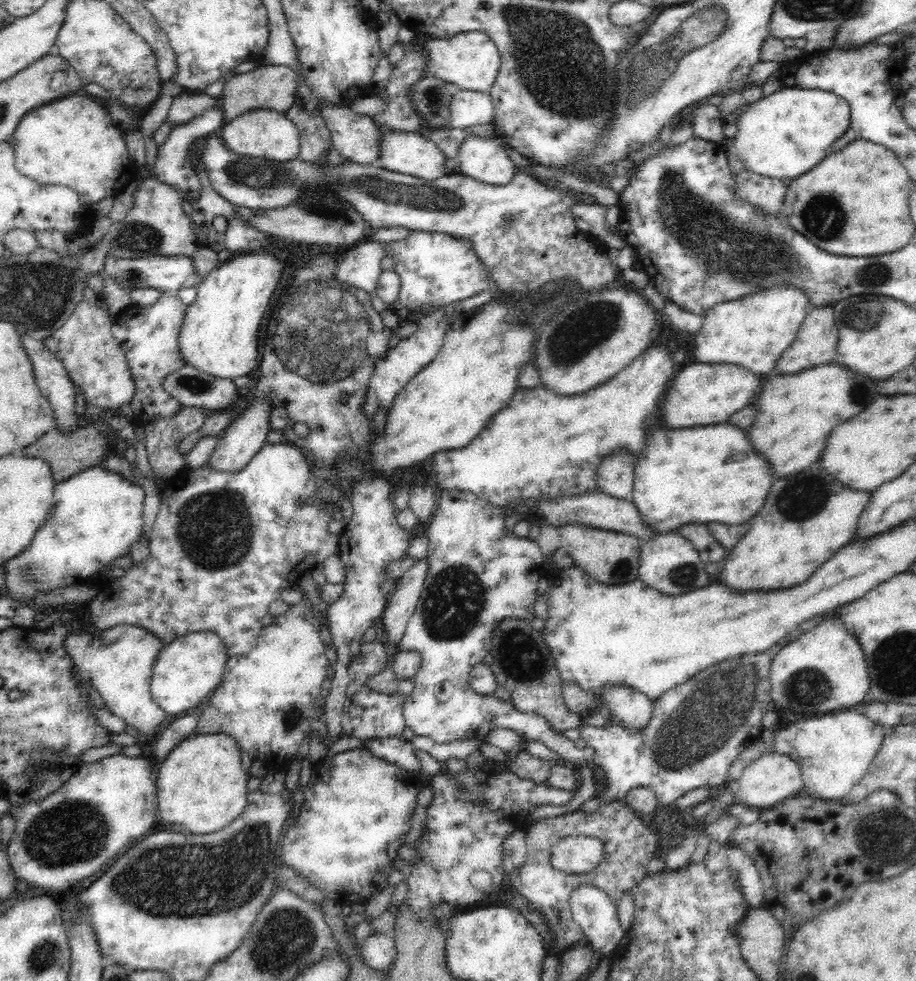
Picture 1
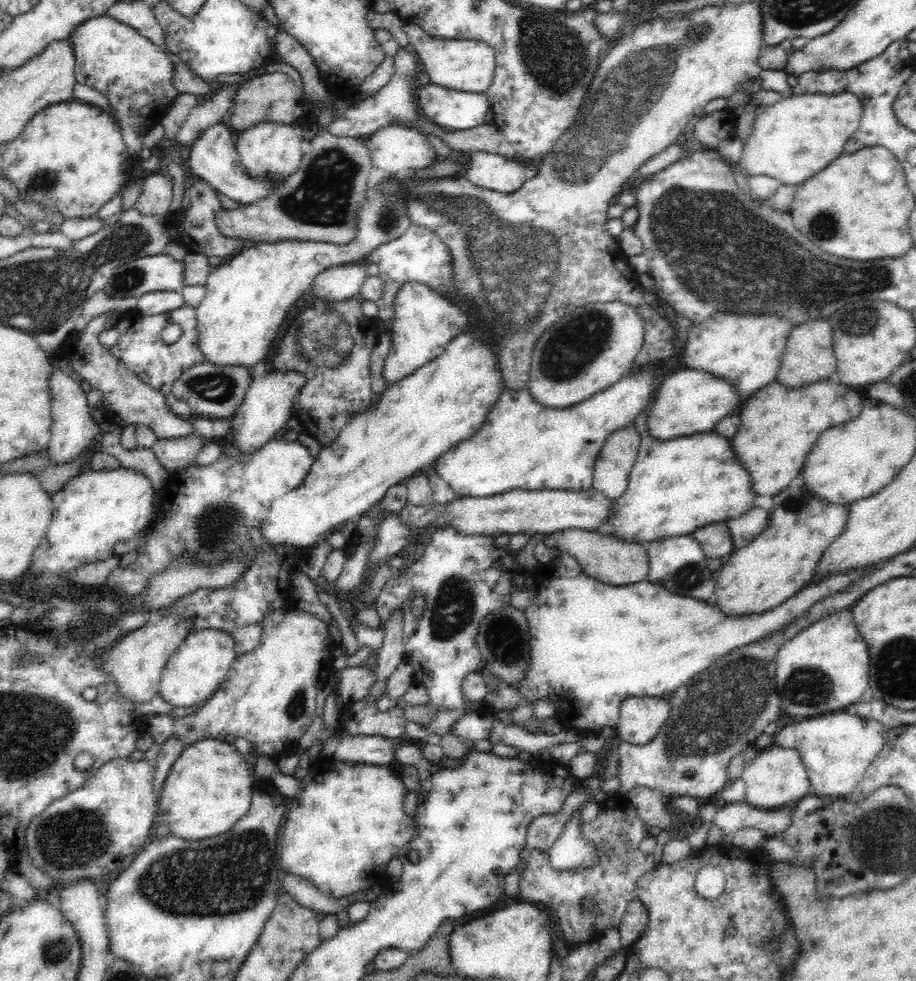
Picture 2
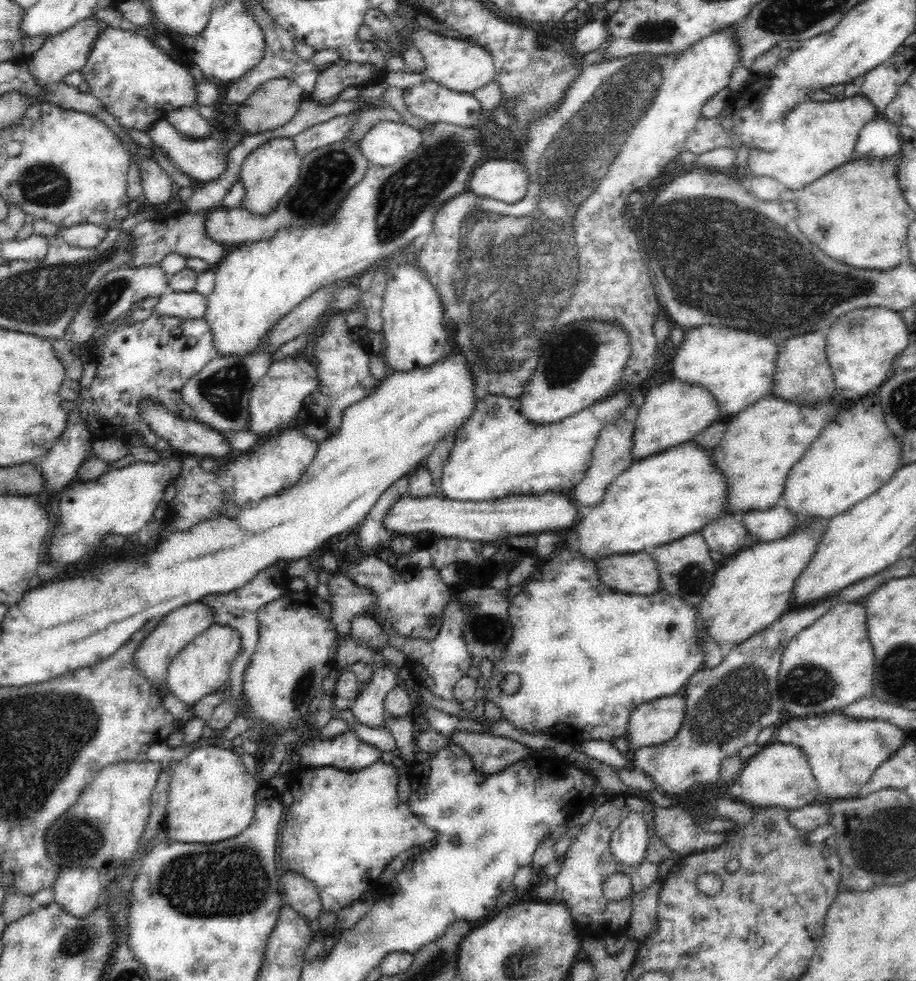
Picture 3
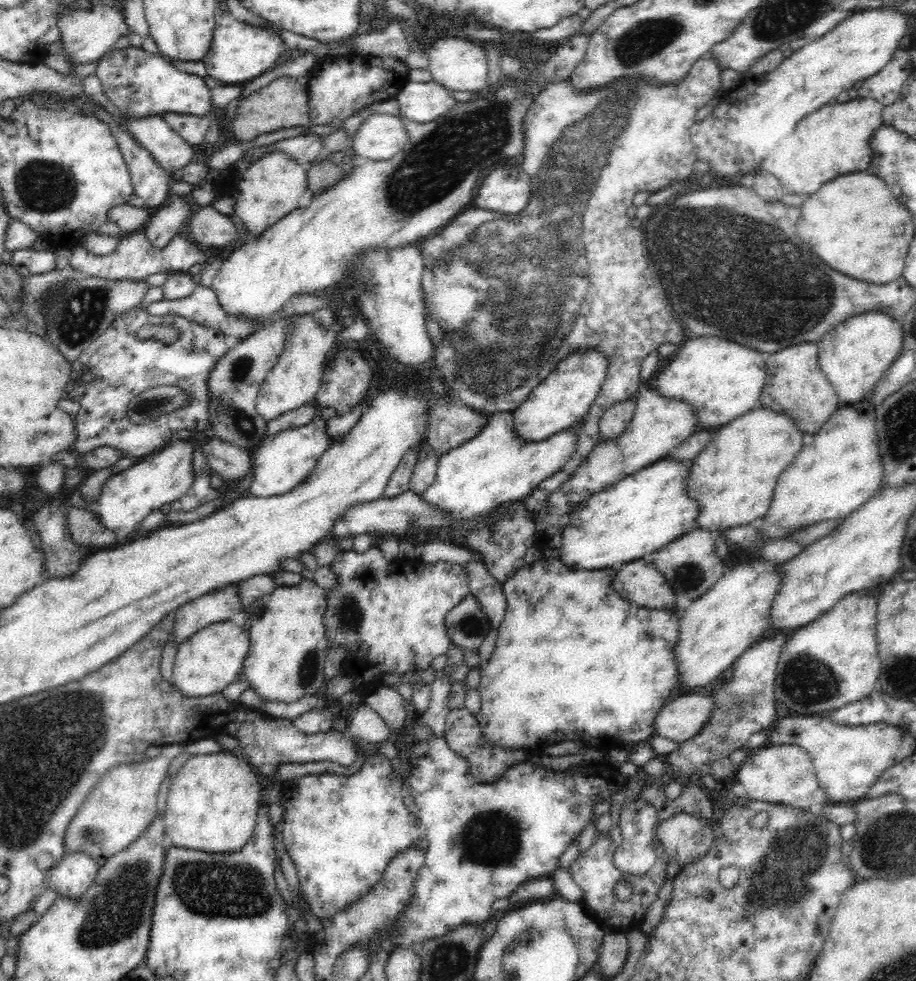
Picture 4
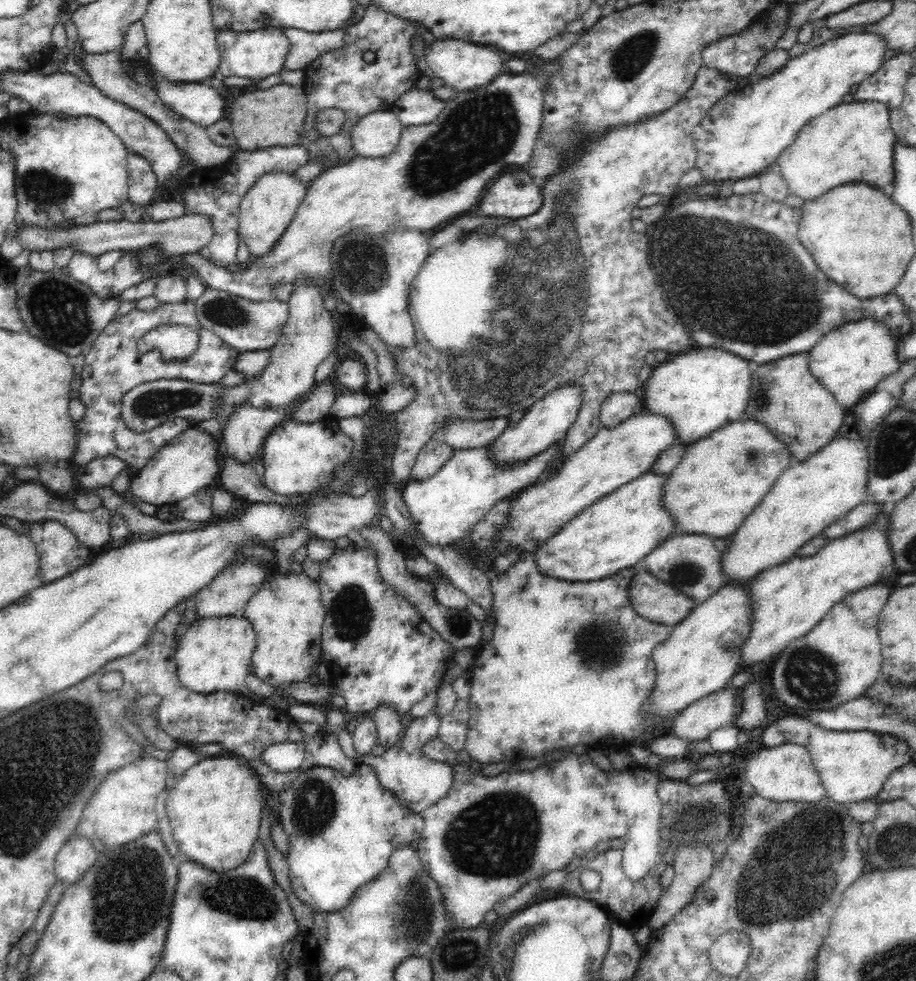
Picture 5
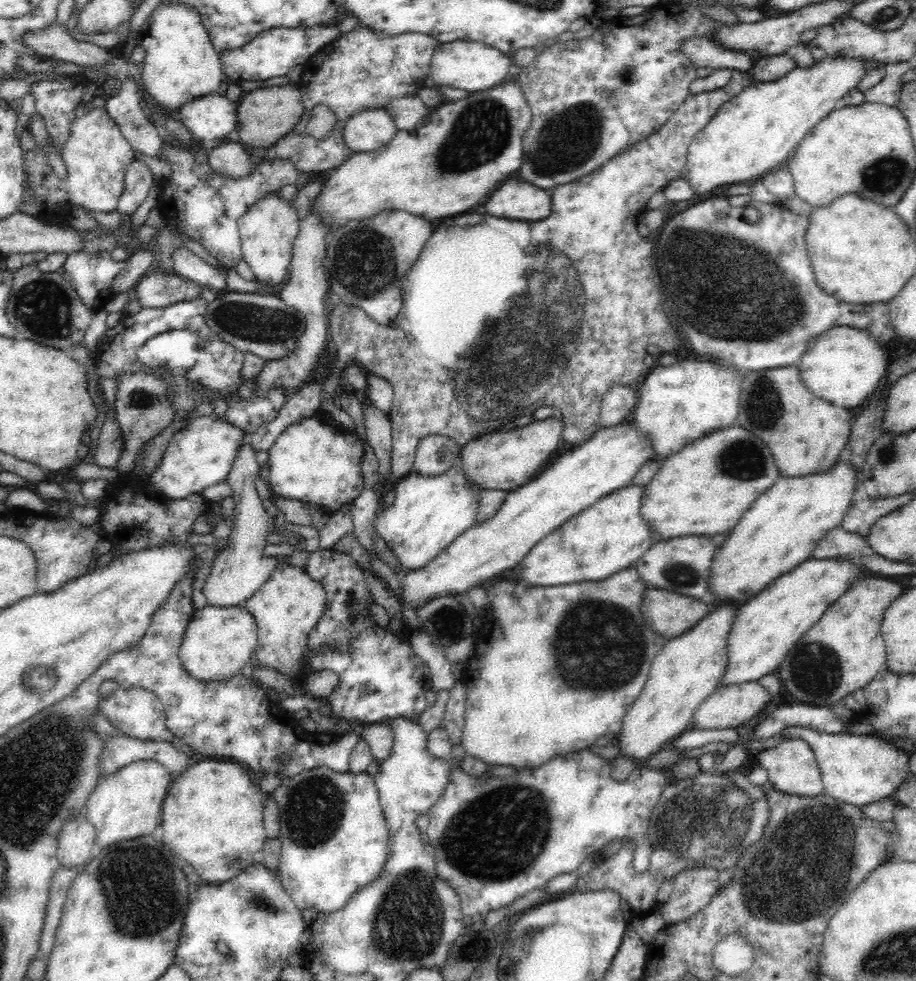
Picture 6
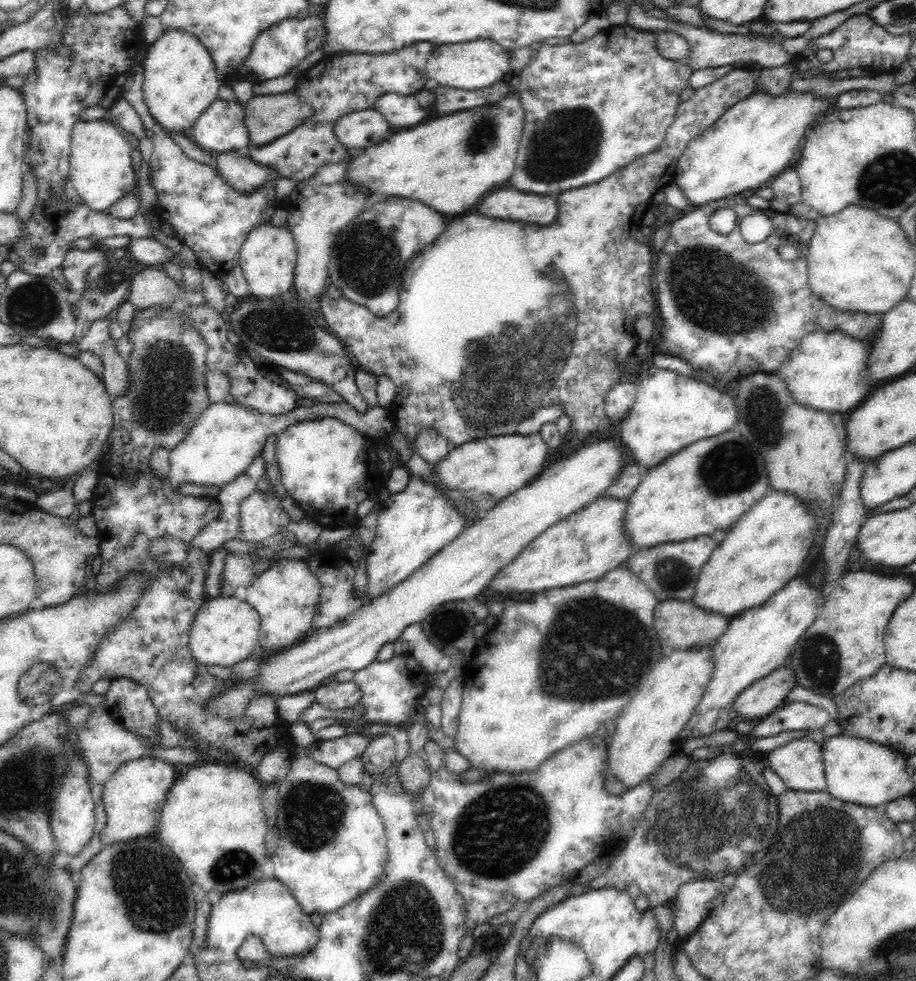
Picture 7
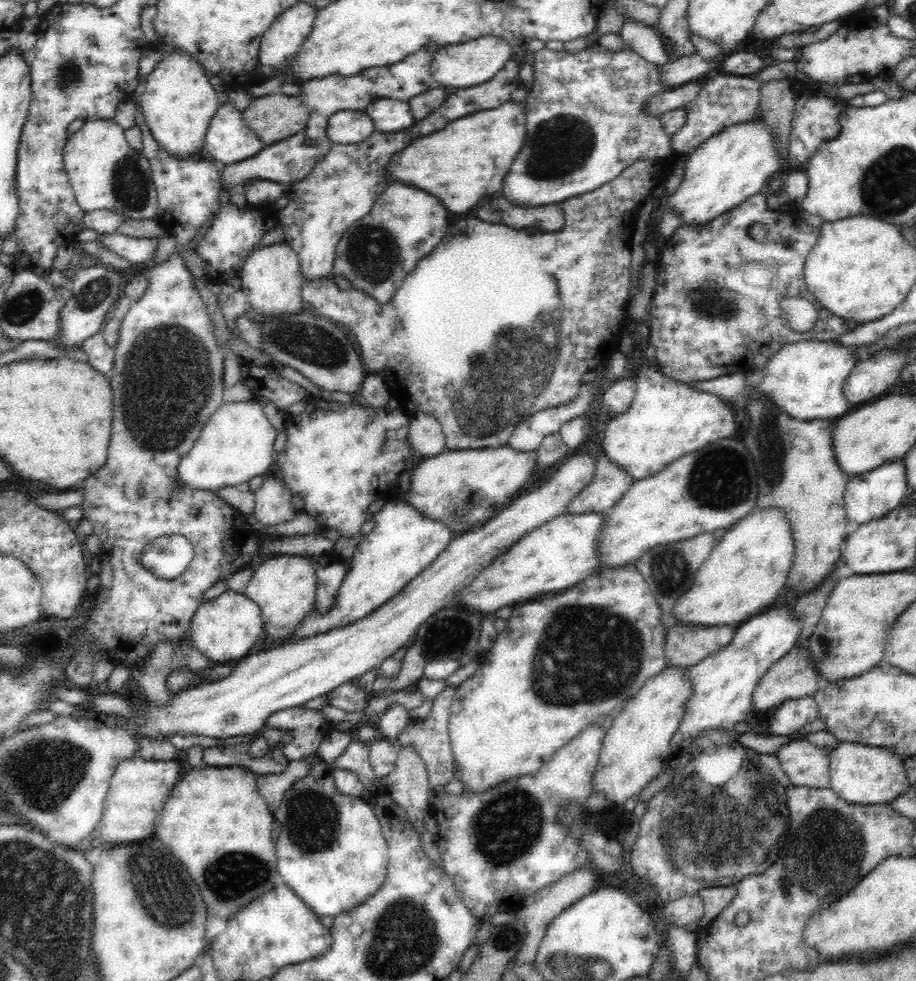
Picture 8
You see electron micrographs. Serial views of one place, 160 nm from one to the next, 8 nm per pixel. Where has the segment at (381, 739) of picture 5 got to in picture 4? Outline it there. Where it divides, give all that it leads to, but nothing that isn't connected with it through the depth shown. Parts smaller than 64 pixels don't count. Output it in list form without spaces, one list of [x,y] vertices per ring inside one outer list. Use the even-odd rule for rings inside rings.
[[[382,685],[365,696],[364,701],[379,713],[390,729],[397,732],[402,729],[404,720],[410,715],[410,711],[406,710],[406,701],[394,687]]]

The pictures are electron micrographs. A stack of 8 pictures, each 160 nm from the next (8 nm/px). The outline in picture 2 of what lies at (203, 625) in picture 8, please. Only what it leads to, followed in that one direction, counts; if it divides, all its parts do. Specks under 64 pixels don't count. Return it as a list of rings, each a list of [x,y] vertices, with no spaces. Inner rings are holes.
[[[202,629],[191,632],[172,652],[158,686],[158,695],[172,708],[197,707],[218,690],[227,678],[228,670],[236,658],[232,637],[221,630]]]

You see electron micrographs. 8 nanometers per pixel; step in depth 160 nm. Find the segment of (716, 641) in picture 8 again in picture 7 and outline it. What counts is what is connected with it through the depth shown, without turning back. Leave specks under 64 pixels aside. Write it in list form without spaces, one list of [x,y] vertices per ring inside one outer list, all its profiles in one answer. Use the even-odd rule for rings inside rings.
[[[666,598],[655,603],[652,622],[661,646],[676,650],[676,648],[713,644],[716,638],[724,634],[724,630],[728,628],[729,618],[722,616],[718,611],[696,606],[692,600]]]

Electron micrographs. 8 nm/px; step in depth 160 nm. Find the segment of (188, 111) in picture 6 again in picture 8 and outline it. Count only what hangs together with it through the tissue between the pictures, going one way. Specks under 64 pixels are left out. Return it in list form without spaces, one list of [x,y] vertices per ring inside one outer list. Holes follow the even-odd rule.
[[[229,101],[220,103],[204,132],[204,150],[226,165],[250,158],[264,146]]]

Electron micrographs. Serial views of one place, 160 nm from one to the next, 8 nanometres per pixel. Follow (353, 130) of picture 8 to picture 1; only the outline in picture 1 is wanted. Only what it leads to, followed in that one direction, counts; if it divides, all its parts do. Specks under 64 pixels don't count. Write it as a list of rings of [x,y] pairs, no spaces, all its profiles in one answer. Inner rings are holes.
[[[387,130],[379,161],[386,170],[433,181],[444,175],[446,158],[434,141],[420,133]]]

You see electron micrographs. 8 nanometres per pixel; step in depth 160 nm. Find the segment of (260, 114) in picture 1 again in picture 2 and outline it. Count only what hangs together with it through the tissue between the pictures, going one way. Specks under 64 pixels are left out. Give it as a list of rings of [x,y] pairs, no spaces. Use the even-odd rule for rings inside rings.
[[[262,120],[246,130],[235,131],[234,141],[242,164],[250,176],[269,176],[269,178],[287,178],[296,172],[305,151],[304,140],[298,126],[294,123],[270,122]]]

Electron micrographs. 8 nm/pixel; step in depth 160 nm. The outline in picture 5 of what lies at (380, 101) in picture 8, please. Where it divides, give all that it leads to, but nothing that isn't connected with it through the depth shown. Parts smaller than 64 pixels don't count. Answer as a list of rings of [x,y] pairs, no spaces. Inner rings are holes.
[[[414,86],[407,90],[391,108],[403,126],[418,126],[434,122],[444,110],[446,102],[431,90]]]

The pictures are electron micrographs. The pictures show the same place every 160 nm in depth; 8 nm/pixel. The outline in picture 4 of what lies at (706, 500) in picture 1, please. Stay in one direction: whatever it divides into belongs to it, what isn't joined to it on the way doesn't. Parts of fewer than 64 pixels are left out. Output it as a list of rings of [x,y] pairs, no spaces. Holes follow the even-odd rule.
[[[667,455],[651,463],[635,474],[620,479],[614,485],[596,492],[583,501],[569,514],[569,523],[565,527],[562,536],[560,558],[564,564],[572,570],[582,568],[588,570],[600,570],[610,568],[618,570],[626,562],[634,559],[647,558],[651,552],[662,549],[676,538],[699,528],[696,524],[698,518],[698,504],[695,498],[690,498],[686,485],[692,462],[674,460]]]

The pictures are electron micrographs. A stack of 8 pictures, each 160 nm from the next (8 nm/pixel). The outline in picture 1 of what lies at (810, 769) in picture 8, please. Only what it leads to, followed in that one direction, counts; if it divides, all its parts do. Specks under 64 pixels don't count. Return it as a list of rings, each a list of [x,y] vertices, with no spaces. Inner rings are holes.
[[[767,750],[754,762],[745,766],[740,778],[737,778],[740,788],[736,802],[760,810],[770,808],[785,798],[802,795],[804,781],[801,775],[802,769],[788,755],[771,753]]]

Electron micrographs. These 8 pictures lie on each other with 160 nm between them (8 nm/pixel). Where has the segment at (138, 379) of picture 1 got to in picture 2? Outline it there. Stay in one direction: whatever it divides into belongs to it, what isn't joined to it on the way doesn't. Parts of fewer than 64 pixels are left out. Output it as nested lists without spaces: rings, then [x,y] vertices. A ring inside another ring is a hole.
[[[184,304],[180,308],[162,314],[139,314],[132,322],[127,324],[126,332],[120,334],[117,343],[109,349],[142,382],[153,389],[159,390],[164,395],[166,405],[172,415],[184,420],[190,420],[194,416],[194,410],[186,402],[175,398],[171,393],[172,384],[182,372],[195,364],[204,363],[200,347],[196,346],[196,311],[194,308]],[[168,324],[178,324],[182,330],[180,337],[171,344],[164,343],[162,337],[160,337],[160,332]]]

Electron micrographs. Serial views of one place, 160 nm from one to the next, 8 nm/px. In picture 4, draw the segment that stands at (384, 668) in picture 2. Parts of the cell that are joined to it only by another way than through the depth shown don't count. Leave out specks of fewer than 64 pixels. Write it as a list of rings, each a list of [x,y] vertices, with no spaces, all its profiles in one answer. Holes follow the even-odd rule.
[[[362,701],[356,714],[348,721],[349,732],[364,742],[396,742],[396,733],[367,702]]]

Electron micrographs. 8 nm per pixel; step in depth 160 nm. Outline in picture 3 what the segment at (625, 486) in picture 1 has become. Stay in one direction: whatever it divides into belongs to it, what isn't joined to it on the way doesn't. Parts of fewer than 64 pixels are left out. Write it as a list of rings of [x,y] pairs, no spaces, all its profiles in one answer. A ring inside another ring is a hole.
[[[633,404],[618,420],[612,422],[610,426],[606,426],[600,432],[595,449],[592,451],[592,460],[590,462],[590,468],[588,468],[588,474],[572,490],[574,492],[574,499],[584,509],[596,506],[604,498],[606,489],[609,488],[612,482],[634,464],[632,451],[638,414],[638,404]]]

